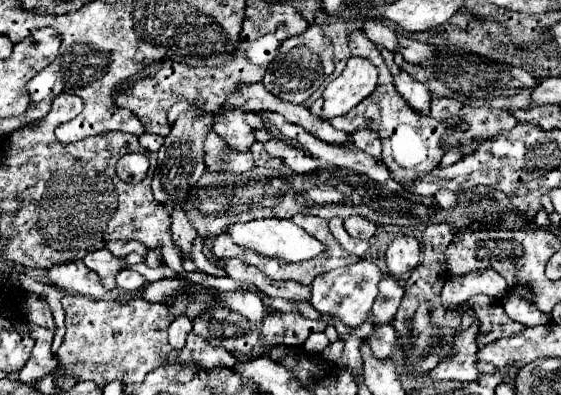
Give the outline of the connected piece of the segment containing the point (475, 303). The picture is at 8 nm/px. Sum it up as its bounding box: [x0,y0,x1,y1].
[468,296,524,348]

